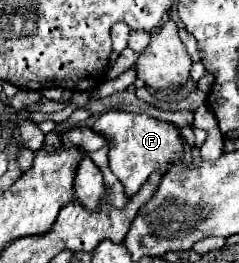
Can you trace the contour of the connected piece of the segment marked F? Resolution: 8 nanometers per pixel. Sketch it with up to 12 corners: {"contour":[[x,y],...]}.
{"contour":[[110,110],[110,170],[134,196],[154,170],[182,158],[176,126]]}

